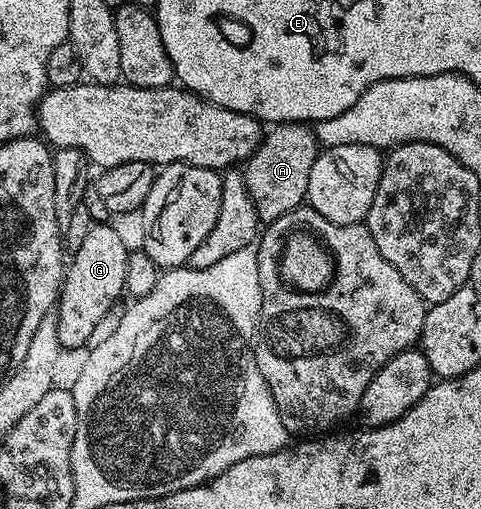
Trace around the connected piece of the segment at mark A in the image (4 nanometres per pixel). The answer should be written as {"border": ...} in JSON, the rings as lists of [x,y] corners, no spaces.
{"border":[[[276,123],[263,134],[258,148],[243,166],[244,182],[262,223],[282,219],[290,211],[301,208],[308,196],[310,167],[318,152],[315,132],[304,123]]]}

